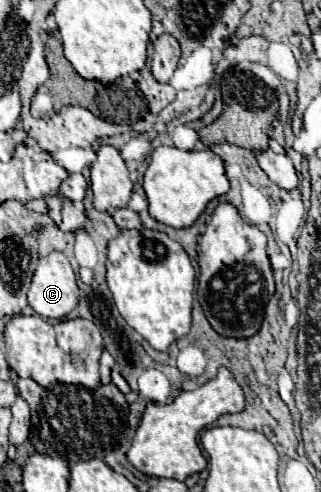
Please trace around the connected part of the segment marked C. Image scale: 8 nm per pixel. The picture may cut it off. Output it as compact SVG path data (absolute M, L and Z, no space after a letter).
M59 251L39 259L29 293L33 311L47 319L63 319L79 303L79 287L67 257Z

